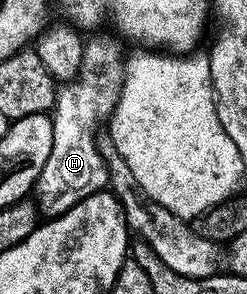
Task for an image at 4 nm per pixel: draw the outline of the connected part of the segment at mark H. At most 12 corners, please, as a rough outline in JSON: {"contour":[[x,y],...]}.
{"contour":[[85,39],[59,89],[54,146],[34,189],[41,217],[108,188],[92,131],[124,85],[125,45]]}

